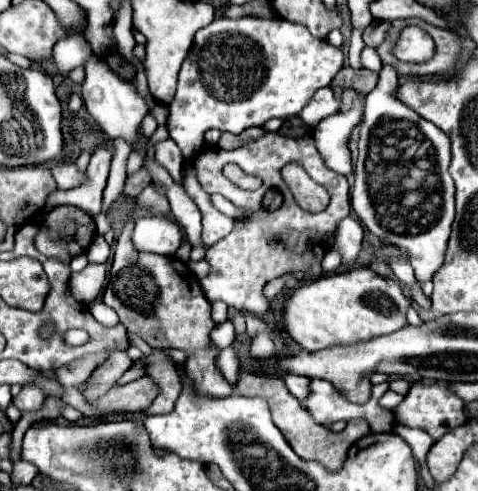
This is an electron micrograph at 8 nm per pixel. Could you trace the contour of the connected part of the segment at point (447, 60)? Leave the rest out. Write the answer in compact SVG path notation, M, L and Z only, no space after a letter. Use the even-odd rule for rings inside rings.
M398 19L392 23L388 39L376 51L382 57L382 63L392 65L398 71L398 75L432 75L432 73L442 73L442 71L448 71L454 67L456 57L460 53L460 39L454 33L450 33L446 29L438 29L422 19ZM408 25L416 25L416 27L424 29L434 39L436 49L434 49L432 59L428 59L424 63L400 63L392 55L392 47L396 43L398 33Z

